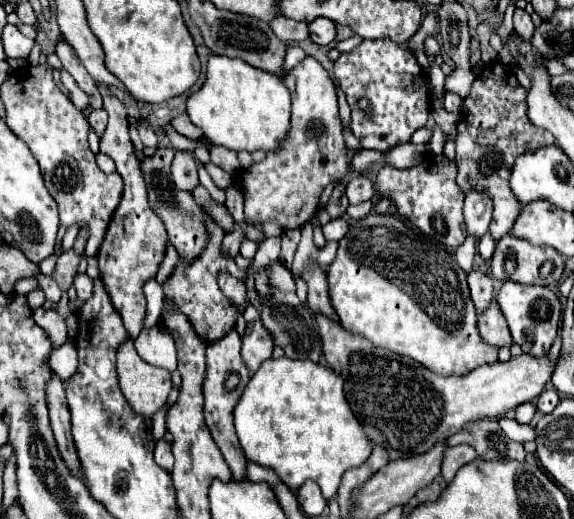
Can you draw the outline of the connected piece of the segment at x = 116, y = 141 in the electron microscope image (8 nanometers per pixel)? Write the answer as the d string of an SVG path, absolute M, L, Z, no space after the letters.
M97 84L97 88L101 92L105 110L109 114L107 132L105 132L105 138L101 138L101 152L107 154L109 158L113 158L113 162L117 164L117 172L121 174L121 178L125 182L121 204L117 206L117 210L113 214L113 220L109 224L107 236L99 248L97 258L99 258L99 270L101 270L101 280L105 282L105 288L109 290L109 296L111 296L113 304L117 306L117 312L123 316L125 328L129 330L131 338L137 338L137 334L143 328L143 320L145 320L145 312L147 312L143 286L147 280L155 278L159 264L163 262L169 240L167 240L163 222L153 214L153 210L149 210L147 188L145 188L145 180L143 180L143 172L141 172L141 160L135 156L135 148L129 140L129 128L125 126L127 110L109 92L107 84Z

